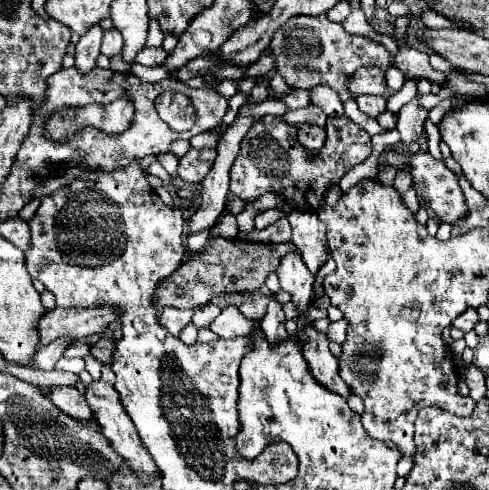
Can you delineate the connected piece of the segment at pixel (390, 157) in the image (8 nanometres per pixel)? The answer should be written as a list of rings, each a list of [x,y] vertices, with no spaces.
[[[384,151],[380,155],[380,163],[386,163],[398,171],[410,171],[412,187],[416,189],[420,201],[426,203],[440,221],[446,221],[452,225],[466,215],[466,203],[464,203],[462,189],[458,185],[458,177],[444,165],[442,159],[434,159],[428,151],[418,151],[416,155],[410,155],[410,159],[406,159],[404,155],[400,155],[396,151]]]

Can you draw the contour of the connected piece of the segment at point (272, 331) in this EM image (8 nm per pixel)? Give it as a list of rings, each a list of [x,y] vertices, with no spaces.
[[[274,295],[268,301],[268,311],[266,311],[262,321],[264,321],[262,323],[262,331],[266,333],[268,339],[272,339],[272,343],[276,339],[286,339],[288,337],[288,333],[284,329],[284,321],[286,321],[284,309],[282,309],[282,303],[278,299],[274,299]]]

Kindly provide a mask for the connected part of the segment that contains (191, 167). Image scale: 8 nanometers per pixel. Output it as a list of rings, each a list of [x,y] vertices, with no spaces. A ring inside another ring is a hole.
[[[190,149],[182,159],[180,159],[180,169],[178,175],[188,183],[188,185],[198,185],[204,181],[204,177],[212,171],[212,165],[216,161],[218,151],[216,149]]]

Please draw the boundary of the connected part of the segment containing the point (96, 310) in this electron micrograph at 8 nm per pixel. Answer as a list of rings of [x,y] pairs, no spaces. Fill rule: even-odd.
[[[92,307],[92,309],[54,309],[40,317],[38,335],[40,341],[36,349],[50,345],[56,339],[80,341],[90,335],[104,333],[106,325],[114,321],[114,311],[110,307]]]

